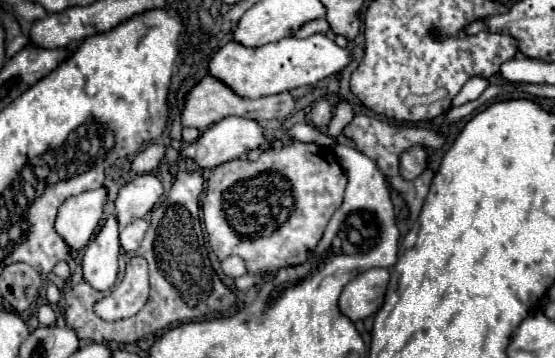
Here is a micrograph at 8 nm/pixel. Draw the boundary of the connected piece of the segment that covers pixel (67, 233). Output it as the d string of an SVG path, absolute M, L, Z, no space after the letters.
M100 187L94 191L84 191L80 195L68 197L60 205L54 229L72 251L82 249L94 235L102 219L106 195L108 189Z

